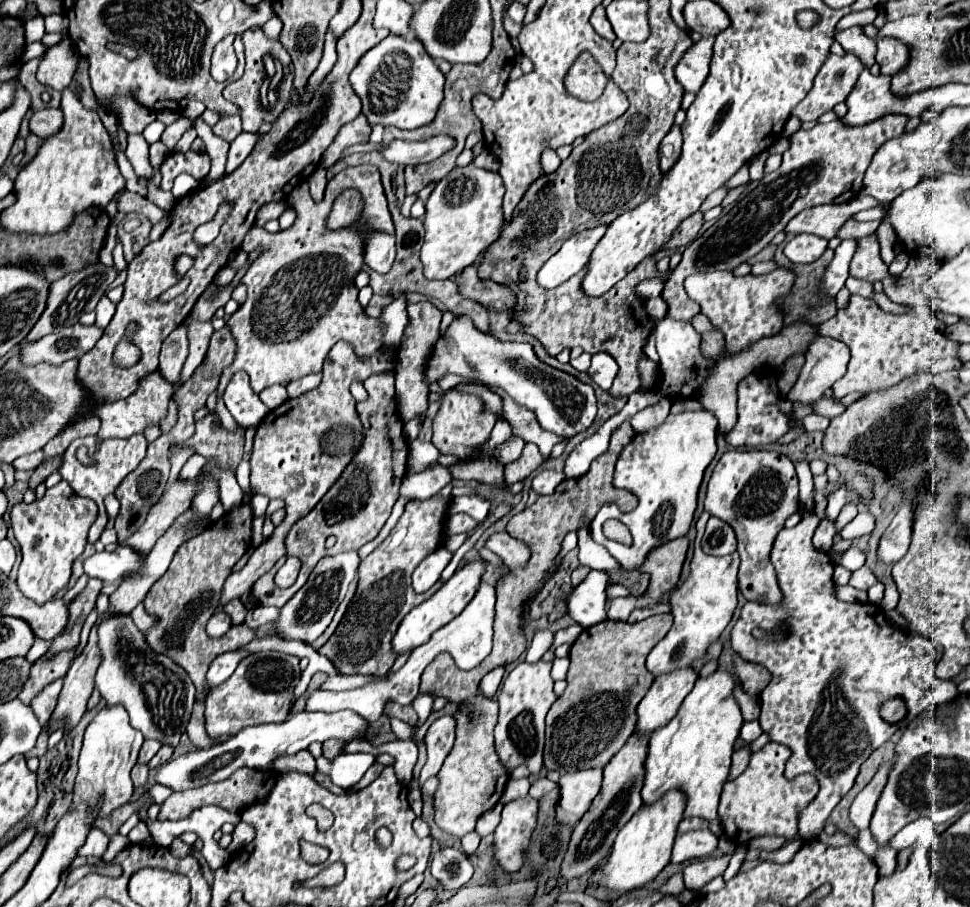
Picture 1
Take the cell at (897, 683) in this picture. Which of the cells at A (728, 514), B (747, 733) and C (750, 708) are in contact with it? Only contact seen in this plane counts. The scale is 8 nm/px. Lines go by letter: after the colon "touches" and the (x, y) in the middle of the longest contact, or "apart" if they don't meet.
A: touches (775, 573)
B: touches (759, 726)
C: touches (760, 707)

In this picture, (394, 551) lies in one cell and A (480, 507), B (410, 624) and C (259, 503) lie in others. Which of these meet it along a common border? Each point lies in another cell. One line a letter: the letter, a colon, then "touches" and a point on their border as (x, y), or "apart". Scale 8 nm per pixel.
A: touches (447, 507)
B: touches (407, 613)
C: apart

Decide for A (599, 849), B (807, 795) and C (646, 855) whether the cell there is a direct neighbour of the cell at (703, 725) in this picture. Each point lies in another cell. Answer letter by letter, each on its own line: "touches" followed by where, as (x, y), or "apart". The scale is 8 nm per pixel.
A: touches (644, 770)
B: touches (718, 807)
C: touches (668, 790)

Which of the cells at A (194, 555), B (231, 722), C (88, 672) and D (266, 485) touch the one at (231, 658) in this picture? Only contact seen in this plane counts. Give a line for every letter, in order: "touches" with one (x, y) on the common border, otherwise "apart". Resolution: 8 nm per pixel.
A: touches (212, 663)
B: touches (232, 674)
C: apart
D: apart

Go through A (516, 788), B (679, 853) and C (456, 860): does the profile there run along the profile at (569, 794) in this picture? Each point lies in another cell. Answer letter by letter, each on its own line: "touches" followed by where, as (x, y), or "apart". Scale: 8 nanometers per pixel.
A: apart
B: apart
C: apart

